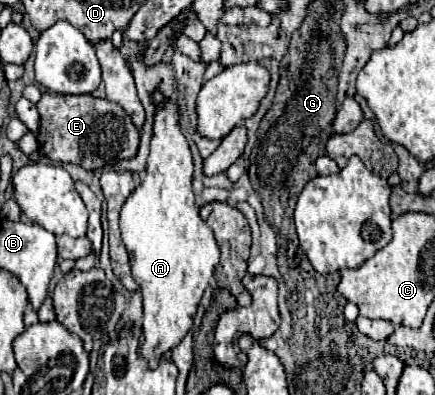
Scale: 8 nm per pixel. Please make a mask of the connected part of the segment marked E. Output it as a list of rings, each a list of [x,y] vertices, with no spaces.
[[[47,91],[37,103],[37,109],[41,115],[39,151],[53,161],[77,163],[83,169],[93,171],[113,161],[133,159],[137,155],[139,131],[117,103],[93,95],[61,95]]]

